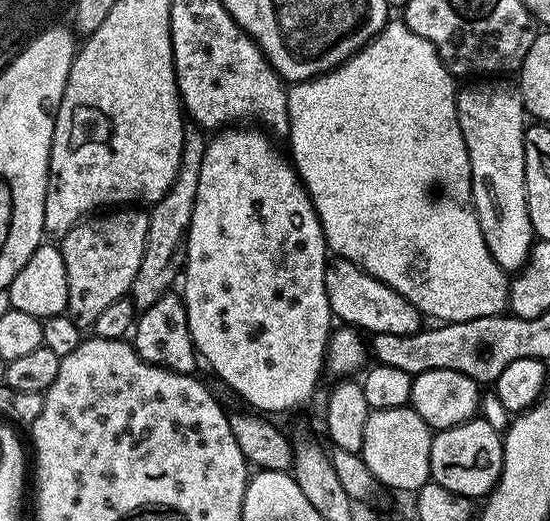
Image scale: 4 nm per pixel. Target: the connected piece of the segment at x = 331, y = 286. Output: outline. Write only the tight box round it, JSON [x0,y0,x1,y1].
[325,258,424,335]

